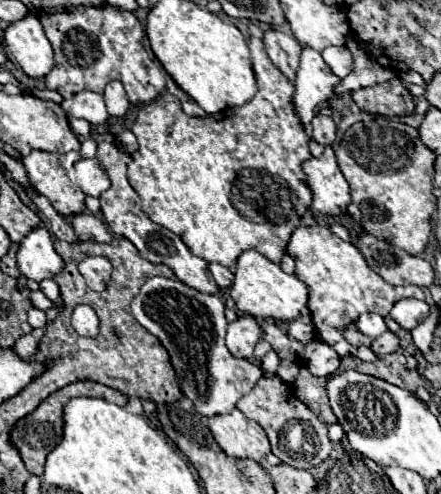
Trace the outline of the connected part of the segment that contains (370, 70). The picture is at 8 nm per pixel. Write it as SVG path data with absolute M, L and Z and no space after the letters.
M349 39L347 47L355 55L355 69L353 69L353 73L349 73L341 81L337 91L353 93L353 91L357 91L361 87L371 87L371 85L377 85L377 83L385 83L385 81L389 81L389 79L393 79L397 75L391 69L381 67L379 63L367 59L367 55L363 53L363 49L359 47L359 43L355 39Z

